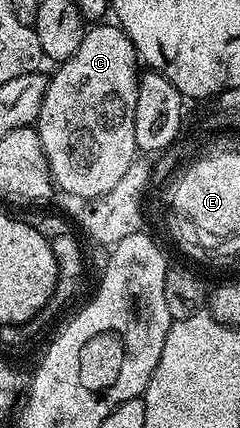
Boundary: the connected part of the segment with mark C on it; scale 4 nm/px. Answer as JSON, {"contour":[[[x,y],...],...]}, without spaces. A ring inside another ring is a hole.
{"contour":[[[96,22],[85,31],[78,50],[59,65],[56,73],[48,76],[46,94],[42,98],[40,113],[34,125],[40,149],[48,159],[53,185],[59,191],[72,194],[89,202],[107,194],[122,179],[123,167],[112,168],[112,160],[128,162],[137,155],[134,142],[134,102],[138,102],[138,82],[141,73],[136,72],[138,53],[136,47],[120,25],[115,22]]]}

